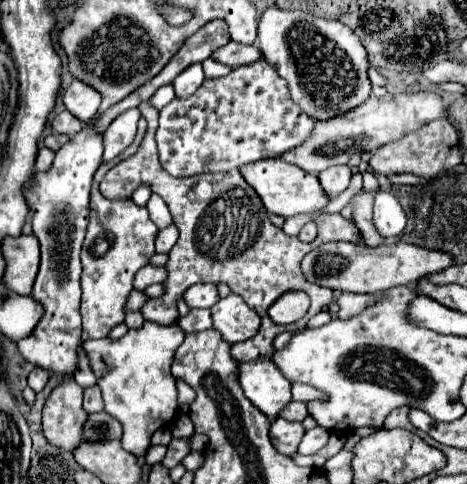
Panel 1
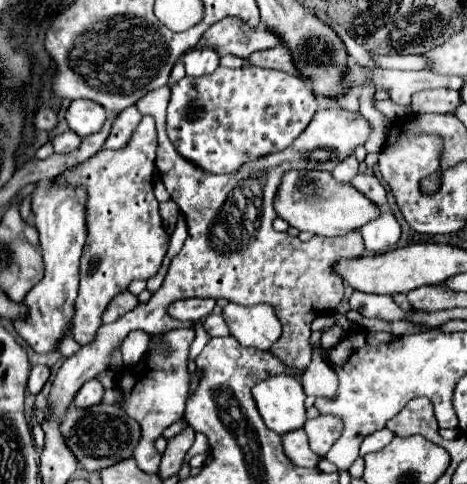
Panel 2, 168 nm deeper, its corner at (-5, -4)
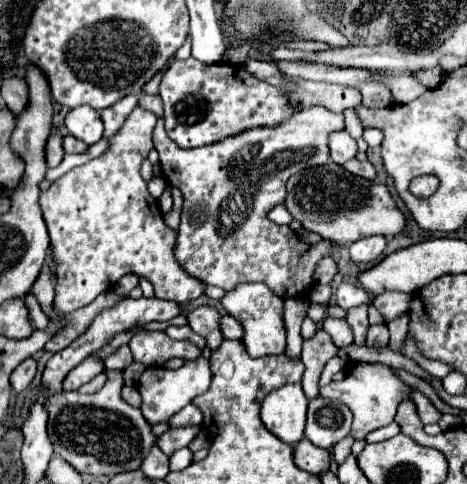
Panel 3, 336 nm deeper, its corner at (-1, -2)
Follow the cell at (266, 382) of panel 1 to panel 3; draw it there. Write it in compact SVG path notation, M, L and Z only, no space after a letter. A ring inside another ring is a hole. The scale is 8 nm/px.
M287 384L267 394L261 406L265 428L279 440L295 446L303 438L307 398L301 384Z

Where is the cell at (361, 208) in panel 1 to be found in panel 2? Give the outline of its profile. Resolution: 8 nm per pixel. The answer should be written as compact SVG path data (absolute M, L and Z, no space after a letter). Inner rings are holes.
M357 174L351 184L363 192L363 196L367 196L375 206L383 208L387 204L387 190L383 188L383 184L375 178L375 176L369 176L369 174Z

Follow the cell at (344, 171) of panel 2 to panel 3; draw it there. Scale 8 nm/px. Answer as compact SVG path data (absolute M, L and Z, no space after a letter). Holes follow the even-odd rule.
M337 130L337 132L331 132L329 136L329 150L331 150L331 160L335 164L345 164L347 160L355 158L357 144L347 130Z

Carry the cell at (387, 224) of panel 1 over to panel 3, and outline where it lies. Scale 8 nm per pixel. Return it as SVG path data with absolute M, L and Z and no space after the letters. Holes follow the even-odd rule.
M371 236L371 238L357 240L355 244L349 246L351 260L353 260L355 264L375 262L375 260L381 258L381 254L383 254L383 250L385 250L385 244L387 244L387 240L381 238L381 236Z

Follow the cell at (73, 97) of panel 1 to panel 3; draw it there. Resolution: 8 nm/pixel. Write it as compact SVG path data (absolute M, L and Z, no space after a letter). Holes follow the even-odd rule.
M77 106L65 118L65 126L71 136L83 140L85 144L95 144L103 136L103 122L97 110L91 106Z

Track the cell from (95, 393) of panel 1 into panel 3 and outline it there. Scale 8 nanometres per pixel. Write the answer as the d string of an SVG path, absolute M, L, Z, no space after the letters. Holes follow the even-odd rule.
M89 356L79 366L69 370L67 378L63 380L63 390L79 390L79 386L93 380L99 372L103 372L103 360L99 356Z

